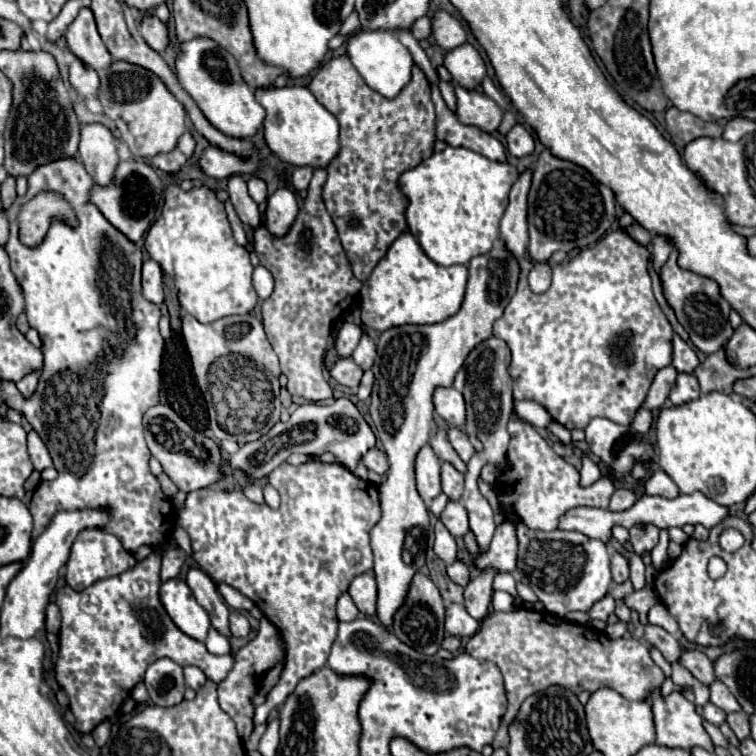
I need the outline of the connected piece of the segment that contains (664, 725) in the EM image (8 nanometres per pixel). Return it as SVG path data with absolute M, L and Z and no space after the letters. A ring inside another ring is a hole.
M654 688L648 700L654 712L658 746L684 750L690 750L694 746L700 746L704 750L714 748L710 736L702 728L702 718L696 714L694 704L690 704L682 692L674 690L668 696L662 696L660 688Z

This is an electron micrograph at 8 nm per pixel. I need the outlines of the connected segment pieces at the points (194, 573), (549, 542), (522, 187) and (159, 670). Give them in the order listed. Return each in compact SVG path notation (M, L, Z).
M190 566L186 572L186 584L190 586L198 604L210 614L212 626L220 628L220 632L224 632L224 636L230 636L230 632L228 632L228 606L226 606L224 598L220 596L214 580L204 570Z
M518 522L518 568L514 576L516 580L530 586L544 608L550 614L564 618L566 612L580 610L588 612L598 600L608 594L612 574L610 574L610 554L606 544L600 540L592 540L580 532L570 530L530 530Z
M526 168L518 180L512 184L510 190L510 202L504 212L502 224L500 224L500 240L504 246L518 258L524 256L528 246L528 226L526 226L526 196L530 190L532 170Z
M160 658L148 666L144 684L150 694L150 702L156 706L176 706L184 698L184 676L182 666L168 658Z

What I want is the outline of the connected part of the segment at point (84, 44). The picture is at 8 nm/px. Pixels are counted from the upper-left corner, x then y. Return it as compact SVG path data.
M82 8L80 14L74 18L74 22L68 26L66 34L64 34L70 50L88 66L92 66L94 70L100 68L108 68L108 64L112 64L112 56L106 50L98 28L96 28L96 20L90 8Z

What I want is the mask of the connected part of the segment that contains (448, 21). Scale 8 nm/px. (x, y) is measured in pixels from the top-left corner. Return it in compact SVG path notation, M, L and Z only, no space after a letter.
M436 10L432 18L432 38L440 48L452 50L466 42L466 32L454 16L444 10Z

